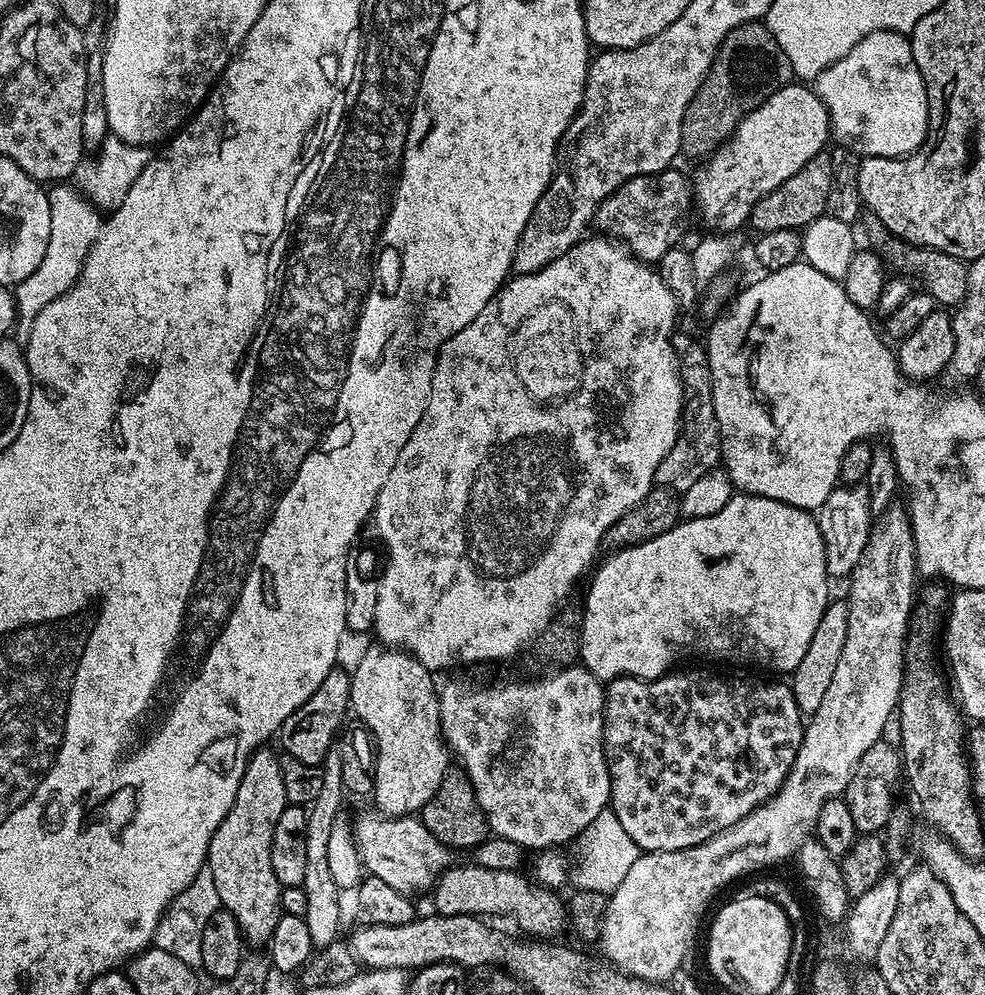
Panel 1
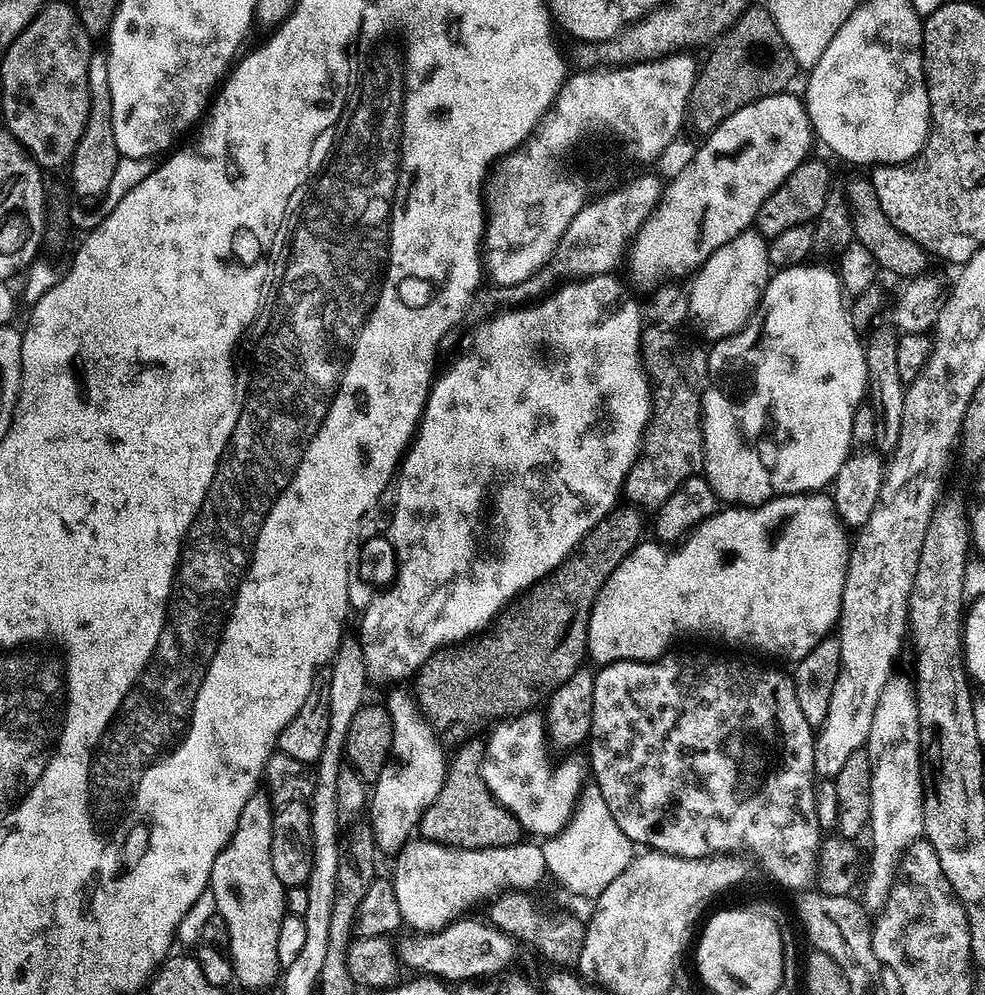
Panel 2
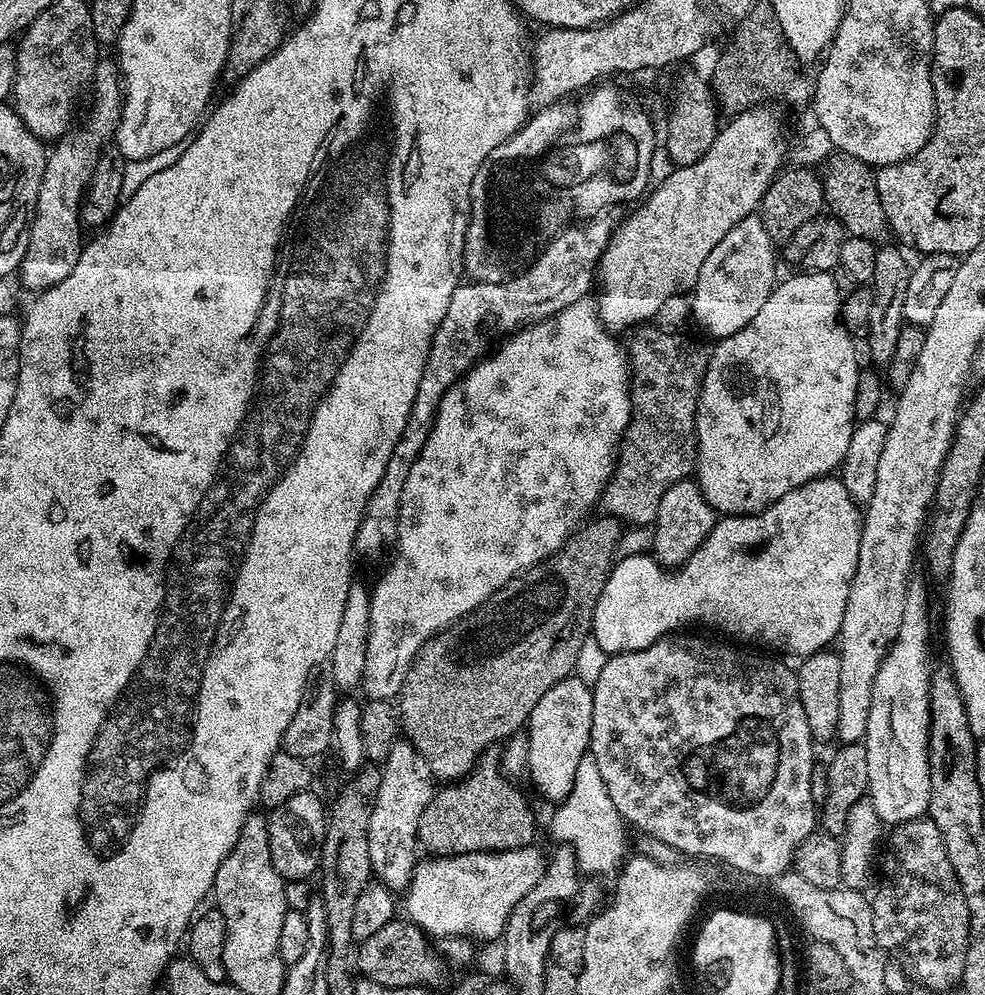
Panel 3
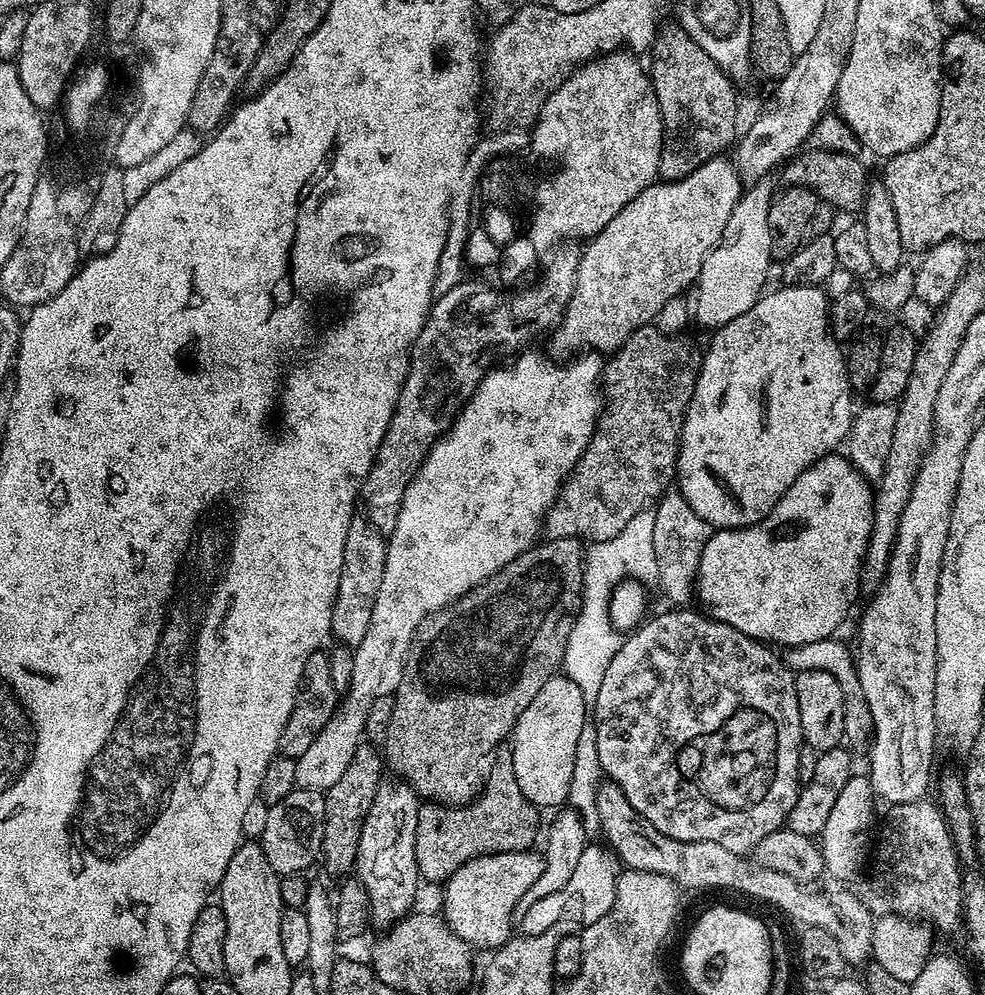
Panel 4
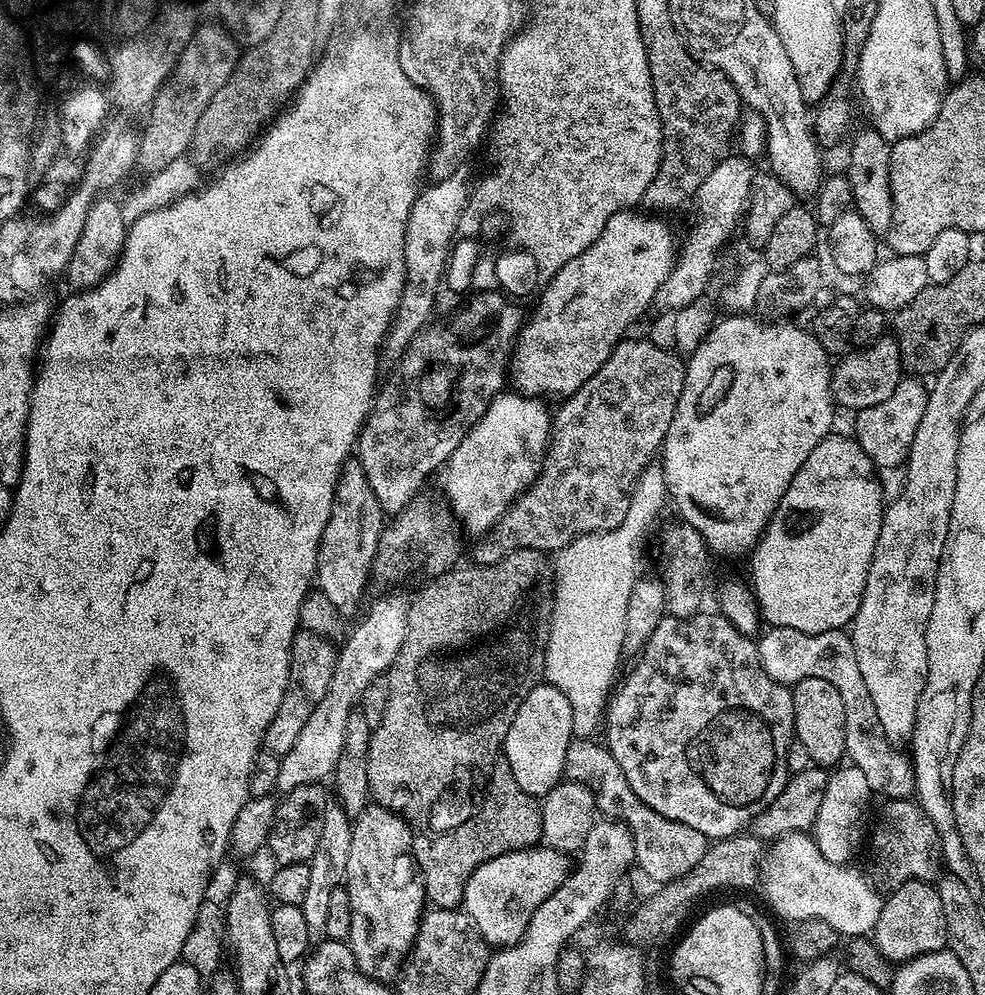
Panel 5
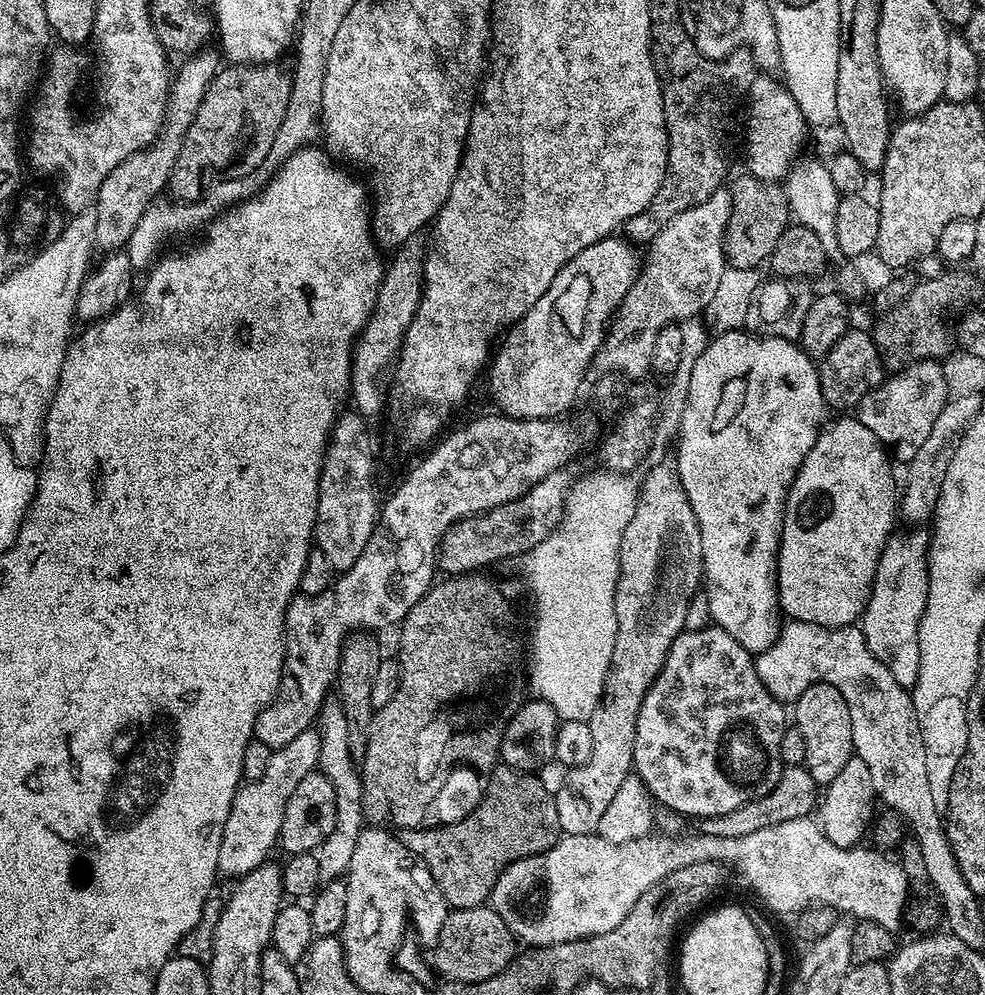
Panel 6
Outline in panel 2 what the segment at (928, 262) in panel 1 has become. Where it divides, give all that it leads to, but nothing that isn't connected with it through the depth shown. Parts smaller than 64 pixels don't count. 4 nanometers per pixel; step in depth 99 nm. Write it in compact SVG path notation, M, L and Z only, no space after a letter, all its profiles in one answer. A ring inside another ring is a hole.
M871 179L856 180L847 187L848 201L852 208L852 225L855 241L866 246L866 250L876 260L877 267L890 274L900 276L903 280L911 280L921 277L930 261L927 251L920 244L910 239L908 235L900 231L890 222L881 202L877 198Z

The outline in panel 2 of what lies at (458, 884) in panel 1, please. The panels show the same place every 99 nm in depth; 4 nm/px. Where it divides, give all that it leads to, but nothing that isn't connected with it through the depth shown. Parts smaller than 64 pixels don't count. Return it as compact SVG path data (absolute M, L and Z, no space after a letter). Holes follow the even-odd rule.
M504 890L491 901L488 908L487 919L496 928L507 929L508 912L516 920L521 920L520 932L528 939L528 944L540 956L545 956L554 966L576 966L580 963L580 955L584 949L584 929L586 927L583 919L571 916L568 912L547 912L540 908L538 901L524 890Z

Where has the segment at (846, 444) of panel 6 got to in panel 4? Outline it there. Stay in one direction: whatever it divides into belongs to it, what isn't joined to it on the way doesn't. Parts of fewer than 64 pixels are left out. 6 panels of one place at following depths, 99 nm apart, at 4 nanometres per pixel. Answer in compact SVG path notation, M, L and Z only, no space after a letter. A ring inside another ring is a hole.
M829 454L798 474L790 490L764 520L746 528L713 531L702 550L695 581L695 595L708 607L707 615L772 646L784 644L794 648L831 637L847 618L862 589L864 555L872 533L873 499L869 481L847 455Z

